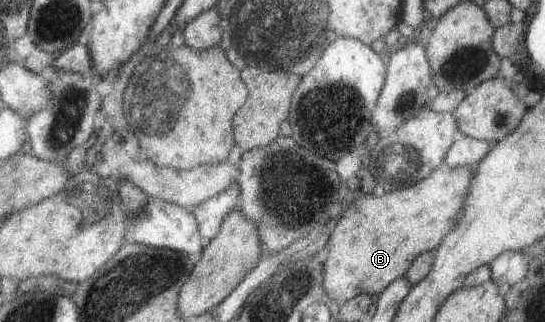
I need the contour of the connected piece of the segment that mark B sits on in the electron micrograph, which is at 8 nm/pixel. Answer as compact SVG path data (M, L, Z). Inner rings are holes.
M441 162L425 180L387 192L383 196L361 196L349 204L337 226L333 228L327 242L327 258L325 258L323 290L325 294L343 305L359 294L379 295L397 278L403 277L415 261L417 254L433 250L439 246L443 236L453 230L457 214L461 212L467 186L471 182L471 172L467 166L449 168Z

